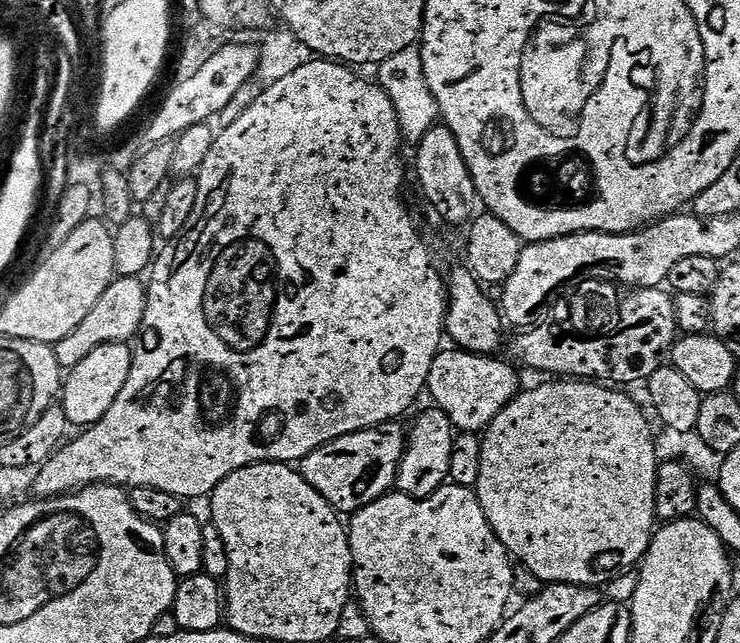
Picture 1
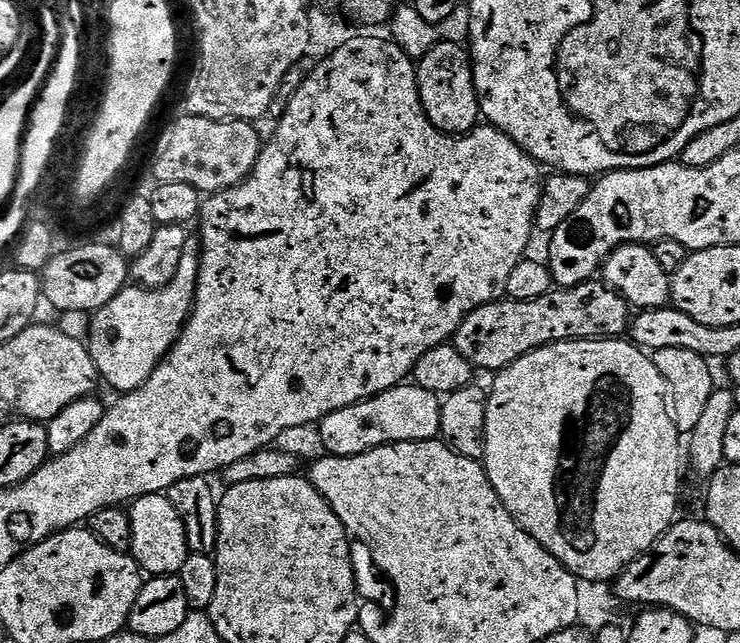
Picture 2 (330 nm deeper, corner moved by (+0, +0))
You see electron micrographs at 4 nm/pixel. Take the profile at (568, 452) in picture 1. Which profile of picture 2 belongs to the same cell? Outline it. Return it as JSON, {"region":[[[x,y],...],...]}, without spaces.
{"region":[[[624,338],[607,340],[563,340],[535,348],[530,354],[518,358],[509,368],[502,368],[491,377],[486,406],[486,450],[482,461],[490,486],[502,498],[506,510],[537,540],[544,549],[577,580],[612,582],[630,562],[650,551],[668,533],[677,519],[676,503],[680,500],[680,456],[682,460],[682,433],[674,426],[668,413],[668,387],[658,374],[651,355],[645,349]]]}

